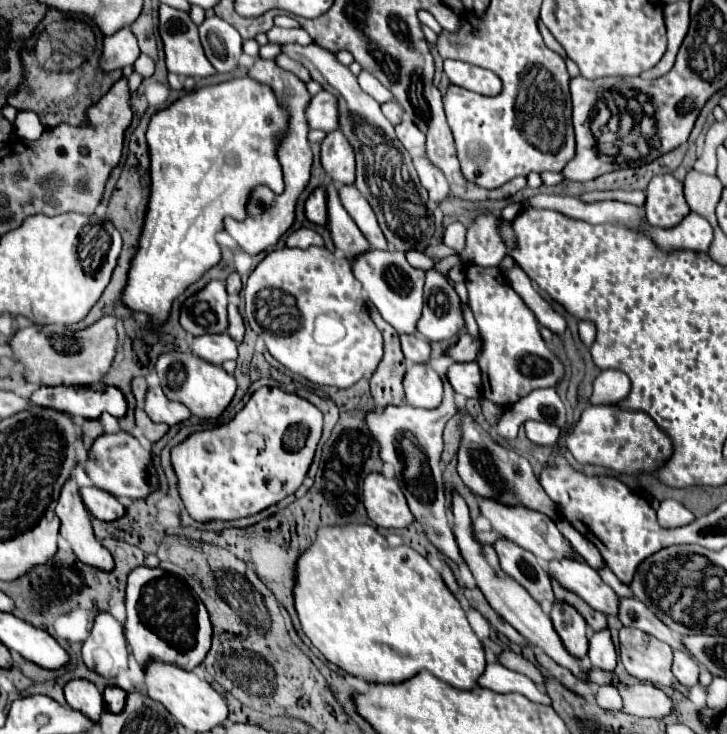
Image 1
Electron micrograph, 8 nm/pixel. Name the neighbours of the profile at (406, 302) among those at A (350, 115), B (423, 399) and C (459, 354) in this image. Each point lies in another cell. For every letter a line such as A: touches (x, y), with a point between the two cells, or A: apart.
A: touches (398, 250)
B: apart
C: apart

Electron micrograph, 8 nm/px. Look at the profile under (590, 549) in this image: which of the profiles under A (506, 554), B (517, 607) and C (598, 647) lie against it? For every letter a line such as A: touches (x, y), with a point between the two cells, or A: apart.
A: apart
B: apart
C: apart

